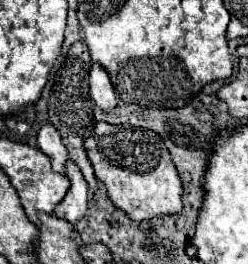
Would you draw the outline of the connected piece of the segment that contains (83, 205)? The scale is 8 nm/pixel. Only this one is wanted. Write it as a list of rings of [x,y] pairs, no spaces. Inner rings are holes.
[[[72,161],[66,165],[66,175],[72,185],[70,185],[64,201],[56,207],[54,215],[58,219],[66,219],[68,223],[78,223],[88,209],[88,185],[86,185],[78,165]]]

